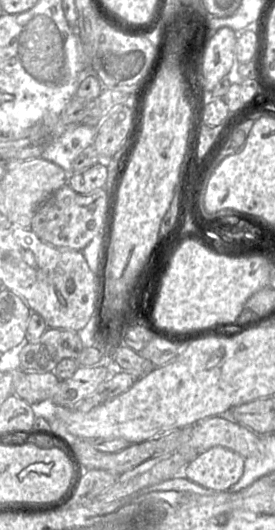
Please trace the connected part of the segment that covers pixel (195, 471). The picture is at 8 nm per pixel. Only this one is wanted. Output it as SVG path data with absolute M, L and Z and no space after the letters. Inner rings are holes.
M216 446L192 460L182 474L206 489L226 492L242 477L244 465L243 456Z

